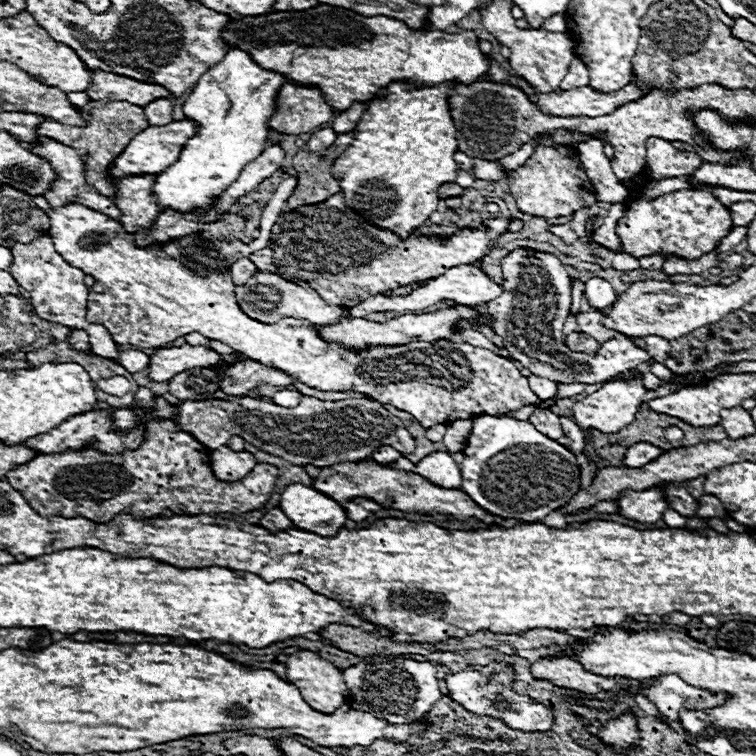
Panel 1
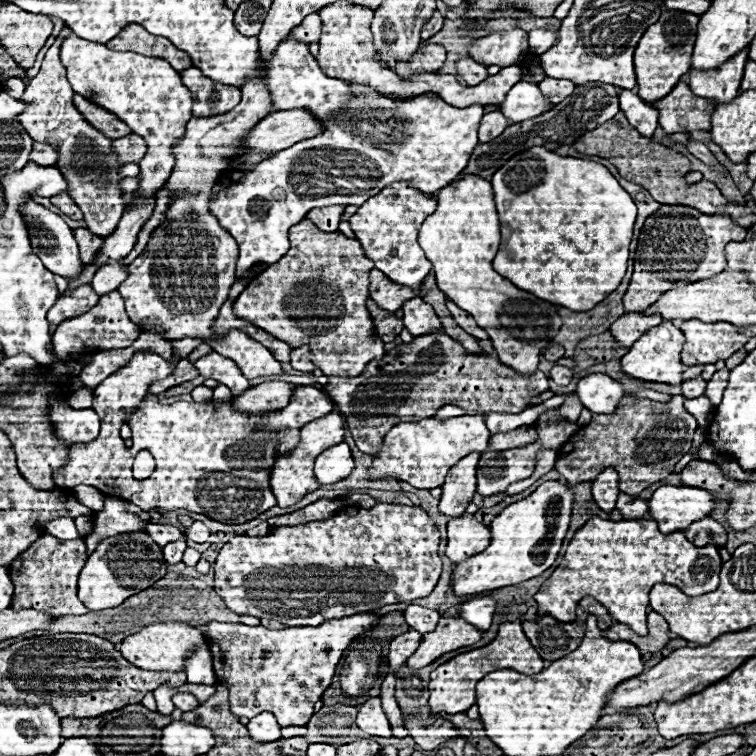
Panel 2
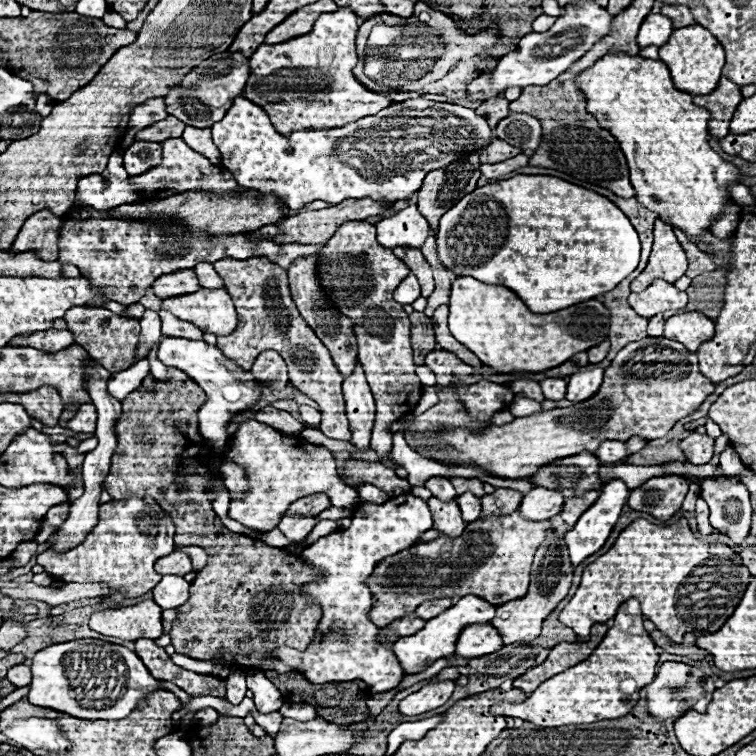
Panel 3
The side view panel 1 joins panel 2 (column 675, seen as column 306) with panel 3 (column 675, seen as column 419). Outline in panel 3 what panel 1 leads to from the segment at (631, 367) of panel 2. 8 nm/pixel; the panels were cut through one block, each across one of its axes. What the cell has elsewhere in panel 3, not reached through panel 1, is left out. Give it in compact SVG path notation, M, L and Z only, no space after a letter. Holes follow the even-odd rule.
M644 338L618 352L604 370L600 390L580 404L514 418L504 426L492 424L488 430L438 430L436 436L440 434L440 442L432 440L416 446L422 446L424 454L430 454L430 458L438 462L478 464L488 474L520 480L556 458L566 458L584 450L596 452L606 440L626 442L632 436L648 440L662 438L680 418L698 410L712 390L714 382L700 374L696 354L668 338Z

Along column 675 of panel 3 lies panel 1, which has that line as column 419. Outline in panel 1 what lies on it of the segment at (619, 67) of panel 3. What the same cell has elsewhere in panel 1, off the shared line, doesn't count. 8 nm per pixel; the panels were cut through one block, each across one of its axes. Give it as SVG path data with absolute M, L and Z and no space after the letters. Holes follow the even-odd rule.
M392 82L384 92L386 92L386 96L384 98L372 98L372 100L368 100L368 104L366 104L366 110L364 110L364 114L362 114L362 118L358 120L358 124L356 124L356 138L354 138L354 142L336 158L336 162L332 164L332 172L334 172L334 176L336 176L336 180L340 182L340 186L342 186L342 190L344 190L344 200L346 200L346 204L348 206L352 206L364 220L368 220L368 222L372 222L372 224L376 224L376 226L380 226L380 228L388 228L388 230L392 230L394 234L400 234L400 238L406 238L412 230L416 230L418 226L422 226L428 218L430 218L430 214L432 212L436 212L436 206L438 206L438 188L442 186L442 184L446 184L446 182L454 182L454 178L456 178L456 174L458 174L458 162L454 160L454 152L458 150L458 140L456 140L456 126L454 126L454 122L452 122L452 114L450 114L450 106L448 106L448 96L450 96L450 92L454 90L458 86L458 82L446 82L446 84L436 84L436 86L414 86L414 84L410 84L410 82ZM352 192L356 192L356 194L362 194L362 196L366 196L366 198L352 198Z

